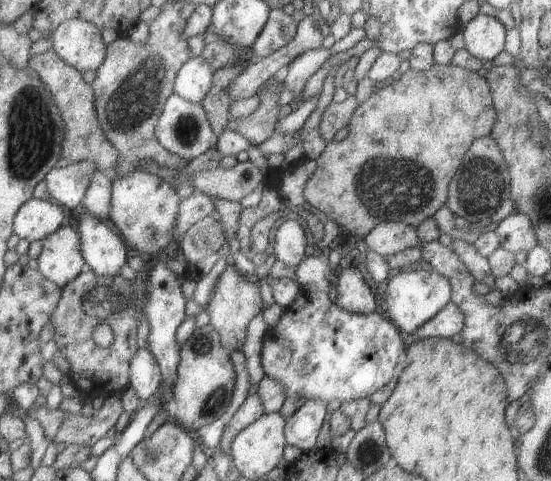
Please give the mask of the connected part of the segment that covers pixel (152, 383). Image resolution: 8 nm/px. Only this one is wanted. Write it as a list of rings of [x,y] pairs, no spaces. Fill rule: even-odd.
[[[142,348],[132,358],[132,385],[140,399],[151,401],[162,388],[164,372],[151,348]]]

